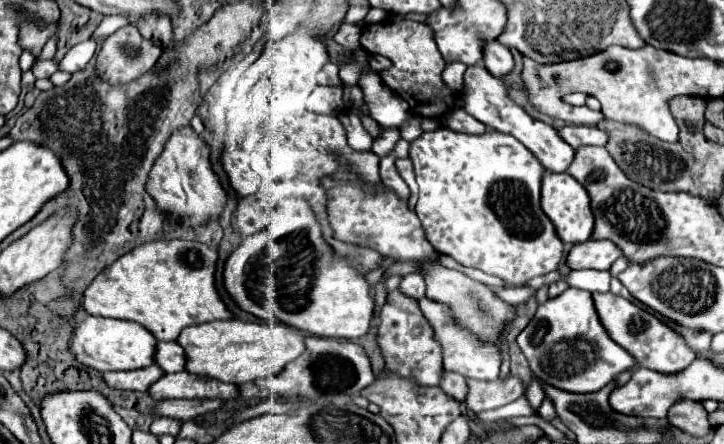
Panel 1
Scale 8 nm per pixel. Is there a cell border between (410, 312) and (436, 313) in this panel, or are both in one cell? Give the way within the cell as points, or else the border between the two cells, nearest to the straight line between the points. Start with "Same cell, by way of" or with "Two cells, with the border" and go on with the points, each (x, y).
Two cells, with the border (419, 301), (424, 316), (433, 325), (434, 332), (437, 333), (438, 340), (441, 341), (443, 369)

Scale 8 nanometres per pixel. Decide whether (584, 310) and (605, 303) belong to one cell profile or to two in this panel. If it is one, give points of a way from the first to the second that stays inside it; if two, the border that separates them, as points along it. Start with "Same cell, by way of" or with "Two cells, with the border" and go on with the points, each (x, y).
Two cells, with the border (593, 293), (598, 316), (604, 328), (609, 332), (610, 338), (613, 338), (619, 345), (622, 345), (622, 348), (630, 352), (639, 362), (639, 367)

